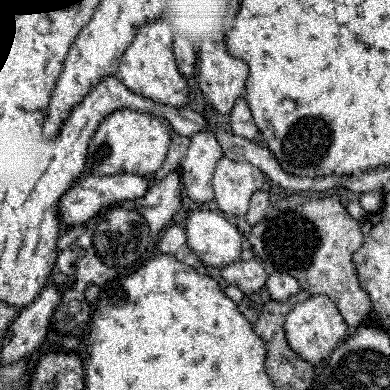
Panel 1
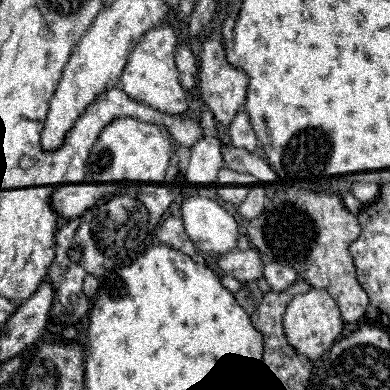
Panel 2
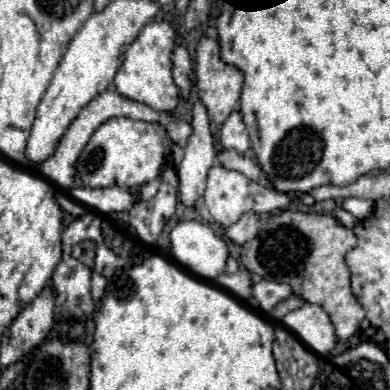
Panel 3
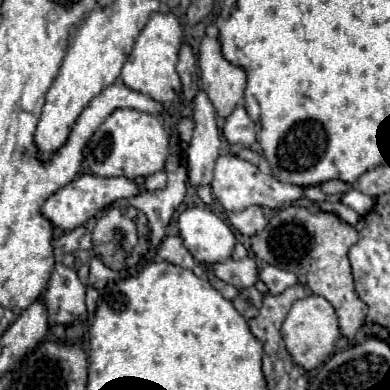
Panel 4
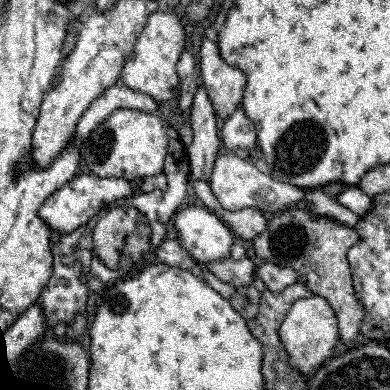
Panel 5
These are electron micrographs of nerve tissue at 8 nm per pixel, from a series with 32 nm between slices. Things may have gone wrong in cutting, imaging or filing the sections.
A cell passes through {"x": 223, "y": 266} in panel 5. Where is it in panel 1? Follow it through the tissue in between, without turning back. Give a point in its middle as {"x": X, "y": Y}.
{"x": 249, "y": 276}

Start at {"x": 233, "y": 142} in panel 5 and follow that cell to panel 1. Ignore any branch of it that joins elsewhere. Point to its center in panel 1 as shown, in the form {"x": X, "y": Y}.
{"x": 243, "y": 125}

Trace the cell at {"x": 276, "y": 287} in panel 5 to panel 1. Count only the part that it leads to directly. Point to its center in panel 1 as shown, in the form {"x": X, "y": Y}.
{"x": 282, "y": 286}

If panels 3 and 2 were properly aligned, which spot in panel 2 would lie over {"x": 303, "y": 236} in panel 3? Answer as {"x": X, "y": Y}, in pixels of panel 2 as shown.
{"x": 307, "y": 220}

